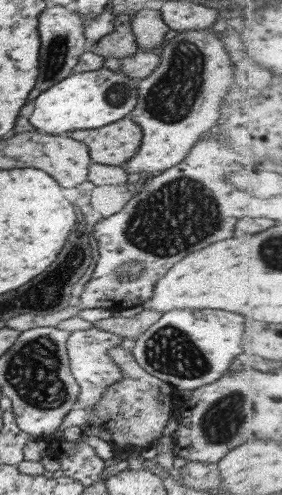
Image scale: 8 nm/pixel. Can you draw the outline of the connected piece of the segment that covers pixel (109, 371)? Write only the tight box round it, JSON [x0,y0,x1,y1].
[65,329,124,410]

